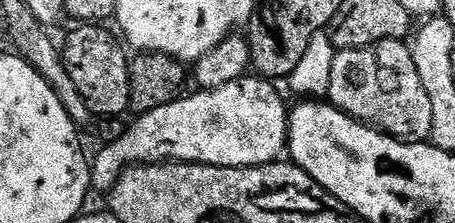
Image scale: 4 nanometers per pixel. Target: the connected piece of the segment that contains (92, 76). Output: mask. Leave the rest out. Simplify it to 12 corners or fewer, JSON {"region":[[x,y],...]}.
{"region":[[77,25],[63,58],[94,116],[130,110],[130,56],[105,25]]}

